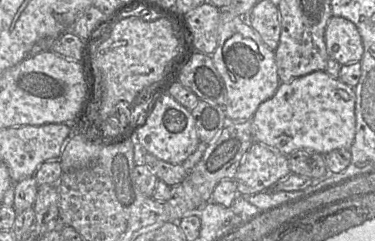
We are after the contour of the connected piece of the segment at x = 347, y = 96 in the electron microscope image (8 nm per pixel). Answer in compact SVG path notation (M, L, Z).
M315 71L309 73L305 76L295 78L290 82L280 83L276 93L270 99L264 101L259 105L253 117L251 118L252 126L253 126L253 138L254 142L263 144L285 156L290 155L296 150L312 150L319 154L325 155L333 150L337 149L348 149L353 144L356 132L356 115L355 115L355 90L353 87L346 85L339 79L334 79L330 75L326 73L326 71Z

